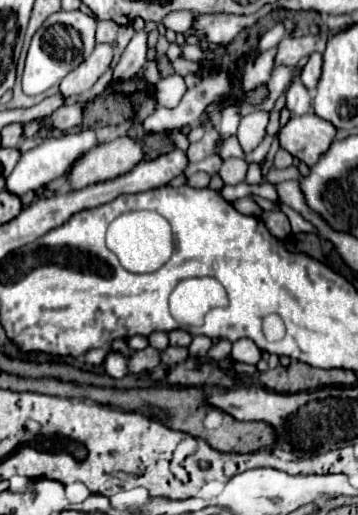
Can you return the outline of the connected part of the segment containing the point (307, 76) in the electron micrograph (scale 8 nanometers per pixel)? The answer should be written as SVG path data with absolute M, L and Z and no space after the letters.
M312 53L308 63L304 65L302 73L300 73L300 79L302 83L306 85L306 89L310 93L314 93L316 85L318 85L318 79L320 79L320 73L322 73L322 55L320 53Z

